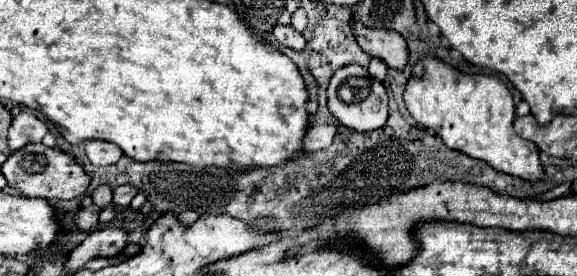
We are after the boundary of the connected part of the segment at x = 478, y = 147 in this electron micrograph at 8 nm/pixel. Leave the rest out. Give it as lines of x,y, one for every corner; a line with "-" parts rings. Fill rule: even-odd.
425,57
415,65
413,77
405,87
405,105
411,117
433,129
447,147
489,163
495,171
515,175
523,181
541,181
543,167
535,143
521,139
515,129
515,103
509,89
493,75
463,75
451,65

